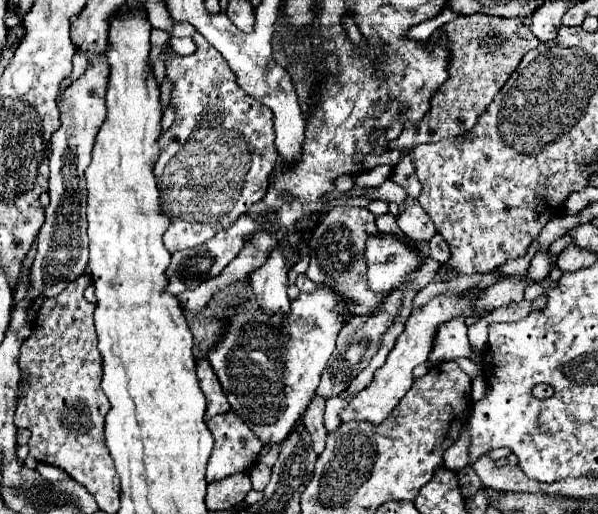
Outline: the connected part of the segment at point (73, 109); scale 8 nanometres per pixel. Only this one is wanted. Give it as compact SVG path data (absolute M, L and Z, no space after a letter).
M106 53L100 57L94 55L86 73L74 81L60 101L60 119L62 127L52 135L52 155L48 159L50 167L50 203L44 209L46 221L38 233L36 241L36 255L30 265L30 285L34 285L34 293L42 293L42 297L54 297L58 295L68 281L76 281L88 263L88 237L86 237L86 187L84 187L84 169L90 163L90 153L94 147L94 137L98 127L102 125L106 117L106 105L104 105L104 93L106 93L106 81L108 81L108 65L106 65Z

